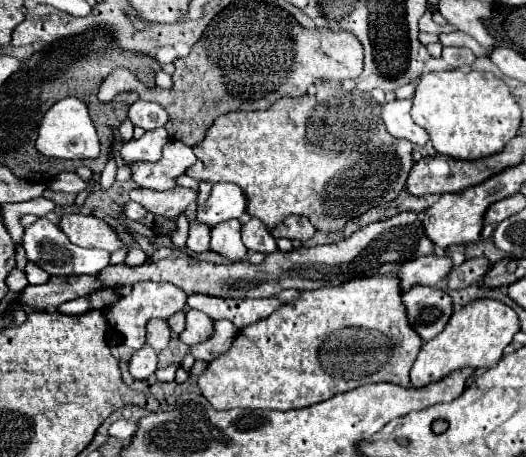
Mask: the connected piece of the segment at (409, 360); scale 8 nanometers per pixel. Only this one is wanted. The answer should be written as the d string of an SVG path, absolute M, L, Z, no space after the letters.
M397 274L357 276L339 286L323 286L315 292L303 292L295 302L283 304L267 318L241 328L231 348L209 362L207 370L199 376L199 390L217 410L291 410L313 406L321 400L333 398L339 392L353 390L363 384L391 382L399 386L411 386L409 372L423 346L423 340L409 324L407 308L401 296L401 278L397 278Z

